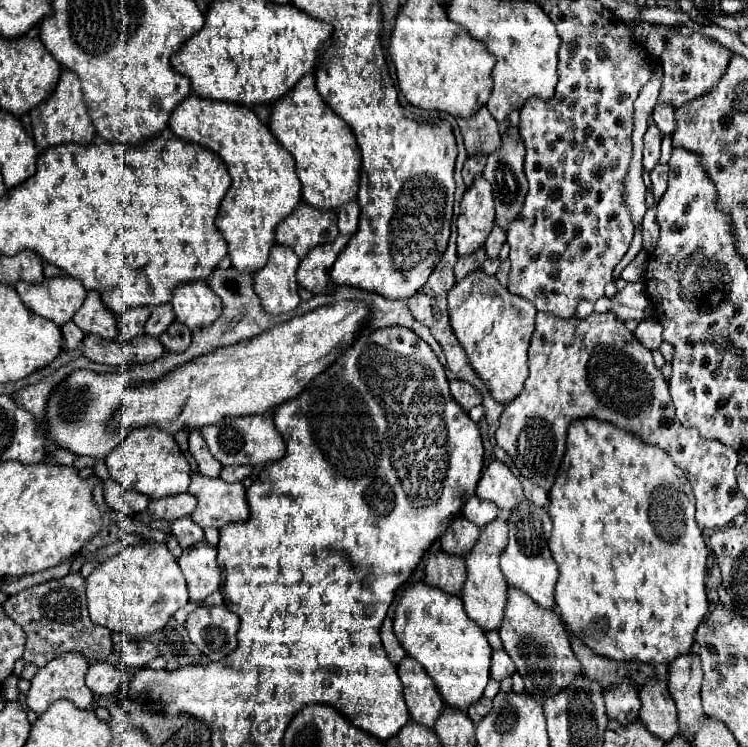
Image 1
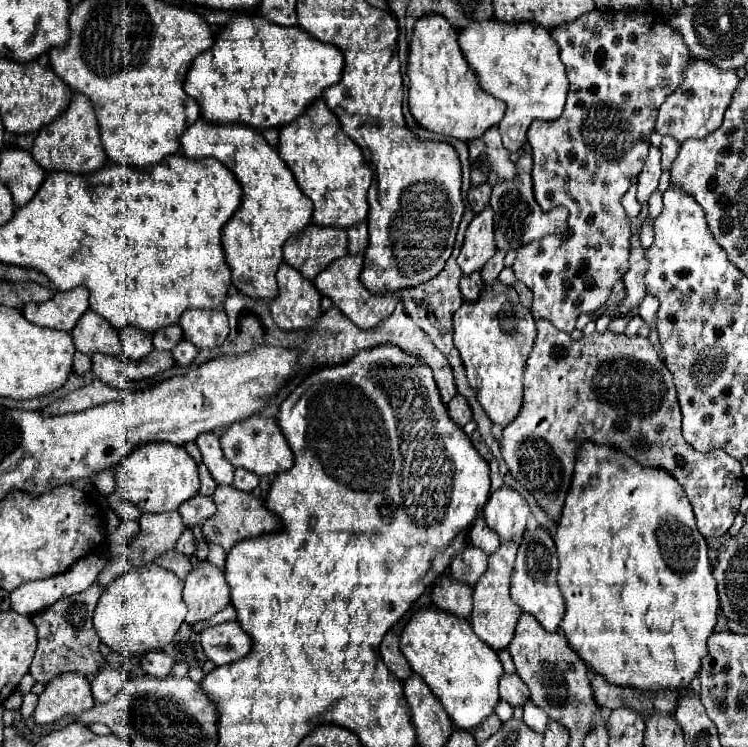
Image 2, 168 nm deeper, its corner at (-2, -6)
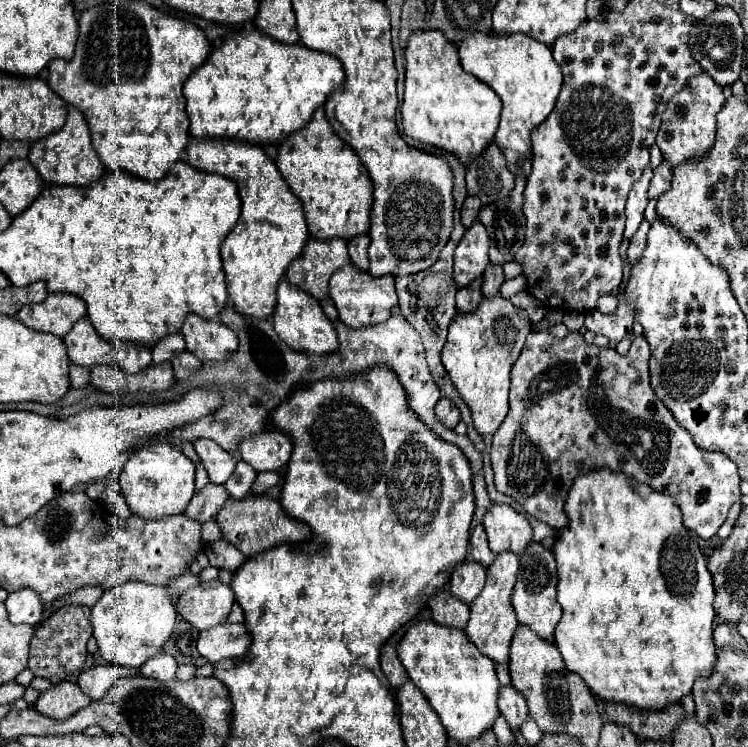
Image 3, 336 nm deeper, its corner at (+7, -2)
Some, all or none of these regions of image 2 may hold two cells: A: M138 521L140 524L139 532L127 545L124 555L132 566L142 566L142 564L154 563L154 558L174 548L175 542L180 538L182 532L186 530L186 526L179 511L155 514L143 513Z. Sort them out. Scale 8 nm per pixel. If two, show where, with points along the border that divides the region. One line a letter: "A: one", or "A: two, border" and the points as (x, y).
A: one

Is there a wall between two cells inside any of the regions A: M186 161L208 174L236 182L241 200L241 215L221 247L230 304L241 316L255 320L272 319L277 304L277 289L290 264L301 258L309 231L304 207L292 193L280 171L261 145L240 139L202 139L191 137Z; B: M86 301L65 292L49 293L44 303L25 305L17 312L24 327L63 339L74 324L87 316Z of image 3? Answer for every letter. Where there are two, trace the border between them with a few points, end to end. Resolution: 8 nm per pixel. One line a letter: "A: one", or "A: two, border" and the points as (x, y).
A: one
B: one

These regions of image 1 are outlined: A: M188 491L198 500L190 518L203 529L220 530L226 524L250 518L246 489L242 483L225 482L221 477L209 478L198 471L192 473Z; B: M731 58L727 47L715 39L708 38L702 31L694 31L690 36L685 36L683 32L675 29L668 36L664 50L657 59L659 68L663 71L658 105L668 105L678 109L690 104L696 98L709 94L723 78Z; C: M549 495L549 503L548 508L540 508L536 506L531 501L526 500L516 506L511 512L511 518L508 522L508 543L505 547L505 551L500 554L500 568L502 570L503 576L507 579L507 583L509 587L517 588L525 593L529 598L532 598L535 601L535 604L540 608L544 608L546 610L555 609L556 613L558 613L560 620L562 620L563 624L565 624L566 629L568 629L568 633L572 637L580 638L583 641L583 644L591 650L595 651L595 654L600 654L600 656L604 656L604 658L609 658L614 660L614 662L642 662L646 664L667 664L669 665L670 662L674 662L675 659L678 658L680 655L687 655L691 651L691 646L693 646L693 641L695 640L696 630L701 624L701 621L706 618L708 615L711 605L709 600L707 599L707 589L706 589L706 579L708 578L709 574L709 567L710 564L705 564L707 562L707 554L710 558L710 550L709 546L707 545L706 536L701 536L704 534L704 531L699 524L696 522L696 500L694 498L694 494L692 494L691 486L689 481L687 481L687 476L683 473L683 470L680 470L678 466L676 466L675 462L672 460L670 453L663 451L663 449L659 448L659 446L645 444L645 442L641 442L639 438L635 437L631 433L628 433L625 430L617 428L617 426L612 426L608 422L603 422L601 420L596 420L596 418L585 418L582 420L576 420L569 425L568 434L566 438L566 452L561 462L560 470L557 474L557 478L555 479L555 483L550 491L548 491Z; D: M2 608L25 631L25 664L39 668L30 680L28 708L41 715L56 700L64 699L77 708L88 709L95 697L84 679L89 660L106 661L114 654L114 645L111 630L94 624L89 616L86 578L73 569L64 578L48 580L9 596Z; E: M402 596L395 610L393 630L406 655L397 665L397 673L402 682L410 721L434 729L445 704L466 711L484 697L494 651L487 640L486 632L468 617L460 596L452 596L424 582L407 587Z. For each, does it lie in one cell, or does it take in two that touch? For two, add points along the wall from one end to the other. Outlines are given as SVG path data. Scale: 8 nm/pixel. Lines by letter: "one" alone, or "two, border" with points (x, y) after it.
A: one
B: one
C: two, border (547, 508), (551, 521), (548, 547), (557, 567), (557, 579), (554, 586), (555, 608)
D: two, border (88, 661), (78, 651), (68, 651), (54, 657), (39, 668)
E: two, border (406, 655), (408, 654), (422, 667), (445, 703)

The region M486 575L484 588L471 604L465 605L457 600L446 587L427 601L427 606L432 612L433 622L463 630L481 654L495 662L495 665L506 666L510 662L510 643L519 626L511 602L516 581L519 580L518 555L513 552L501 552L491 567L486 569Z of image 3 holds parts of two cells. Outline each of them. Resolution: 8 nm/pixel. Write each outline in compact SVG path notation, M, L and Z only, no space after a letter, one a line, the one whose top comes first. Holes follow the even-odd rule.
M501 552L491 567L486 569L486 575L484 588L476 600L469 604L470 619L463 632L481 654L495 662L495 665L506 666L510 662L510 643L519 626L511 602L516 581L519 580L518 555L513 552Z
M448 587L440 589L430 601L427 601L427 606L432 612L432 621L436 624L464 631L470 619L469 605L452 596Z

